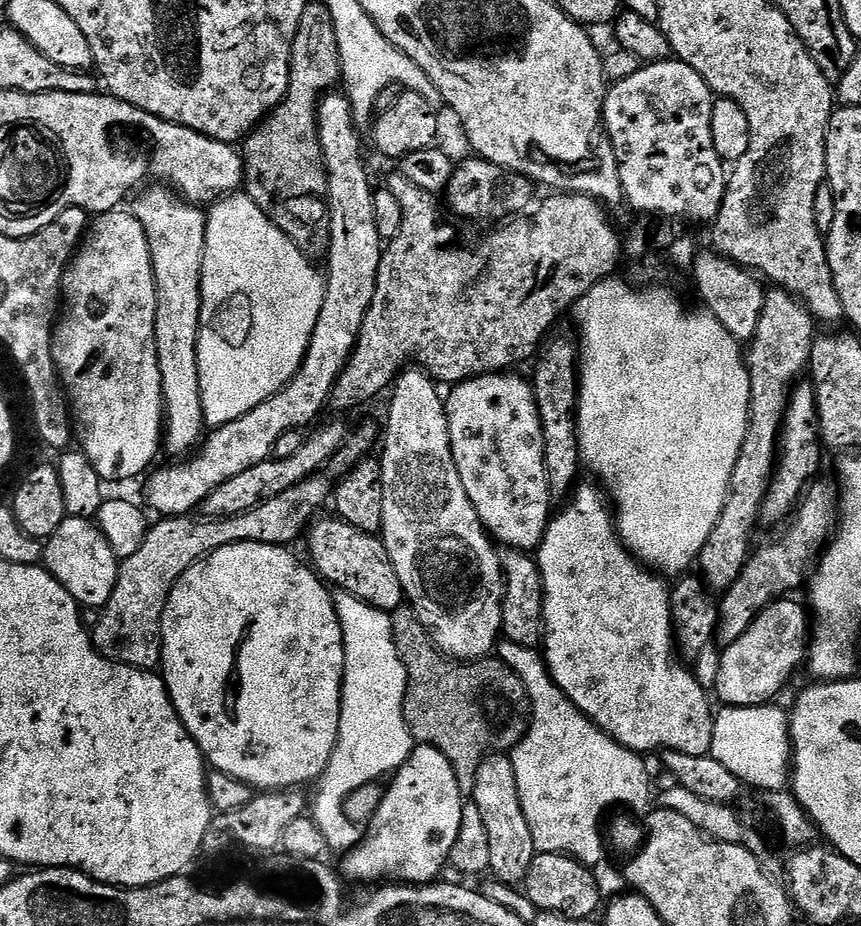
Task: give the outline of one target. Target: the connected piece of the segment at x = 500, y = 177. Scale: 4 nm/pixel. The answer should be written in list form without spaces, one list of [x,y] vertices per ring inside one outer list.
[[[471,159],[464,160],[461,164],[459,161],[453,167],[452,177],[448,182],[446,189],[448,204],[446,200],[446,208],[453,217],[461,216],[464,220],[484,219],[496,220],[492,222],[504,222],[509,218],[516,218],[527,213],[533,207],[533,181],[527,180],[522,174],[511,172],[509,168],[503,168],[489,160]]]

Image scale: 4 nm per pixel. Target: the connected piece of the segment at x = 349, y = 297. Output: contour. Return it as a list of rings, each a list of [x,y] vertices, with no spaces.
[[[333,90],[321,99],[316,108],[316,125],[324,155],[324,169],[328,172],[328,250],[326,253],[328,272],[326,268],[322,310],[318,314],[318,322],[314,326],[314,334],[308,343],[304,360],[296,371],[296,377],[278,394],[262,402],[262,406],[254,406],[250,414],[242,414],[242,418],[234,418],[234,422],[226,422],[220,428],[211,429],[191,455],[179,462],[172,462],[169,468],[157,467],[147,477],[147,480],[149,479],[147,507],[160,512],[156,514],[161,517],[187,516],[195,513],[203,505],[204,499],[214,494],[218,486],[222,486],[222,482],[230,482],[230,478],[242,474],[245,470],[253,469],[258,463],[269,459],[279,435],[290,429],[307,429],[313,423],[311,420],[324,407],[326,409],[329,407],[334,386],[358,342],[358,334],[362,330],[366,310],[370,310],[374,302],[378,270],[382,267],[382,241],[378,234],[378,222],[374,222],[374,198],[372,197],[374,185],[368,181],[368,172],[364,169],[364,156],[360,153],[359,134],[361,133],[355,124],[351,104],[343,91]]]

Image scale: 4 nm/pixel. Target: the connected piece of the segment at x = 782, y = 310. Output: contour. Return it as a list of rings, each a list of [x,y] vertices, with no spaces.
[[[773,287],[765,295],[762,306],[762,318],[758,318],[758,330],[754,330],[754,338],[750,342],[752,349],[747,349],[746,363],[750,374],[750,410],[748,411],[748,429],[742,442],[742,450],[738,454],[738,462],[734,462],[734,474],[730,474],[730,486],[726,494],[726,502],[722,506],[722,514],[718,514],[718,522],[714,522],[714,530],[710,530],[710,538],[706,538],[706,546],[702,546],[698,557],[698,572],[704,587],[713,594],[723,594],[738,578],[738,574],[746,566],[753,551],[752,535],[756,532],[756,524],[760,519],[760,506],[768,489],[768,481],[772,479],[776,453],[780,442],[780,427],[784,424],[784,411],[788,405],[788,396],[794,385],[805,375],[812,359],[812,342],[818,335],[818,324],[808,305],[801,302],[791,292],[783,288]]]

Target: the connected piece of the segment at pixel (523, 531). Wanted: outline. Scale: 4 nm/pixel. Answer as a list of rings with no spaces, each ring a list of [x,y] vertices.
[[[497,370],[461,380],[455,385],[449,391],[452,393],[446,396],[448,429],[454,466],[458,466],[458,478],[462,478],[462,486],[466,486],[466,494],[483,522],[485,532],[493,541],[501,540],[508,548],[531,553],[539,548],[546,534],[554,501],[548,489],[542,418],[535,402],[535,390],[527,379],[524,381],[522,377],[512,375],[516,374]]]

